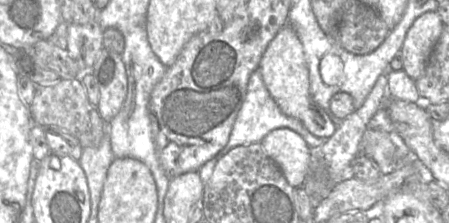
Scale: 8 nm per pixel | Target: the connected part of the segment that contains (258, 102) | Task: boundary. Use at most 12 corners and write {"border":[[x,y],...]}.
{"border":[[260,69],[249,78],[246,96],[227,144],[199,169],[204,186],[218,160],[233,148],[261,142],[270,132],[300,120],[281,111]]}

